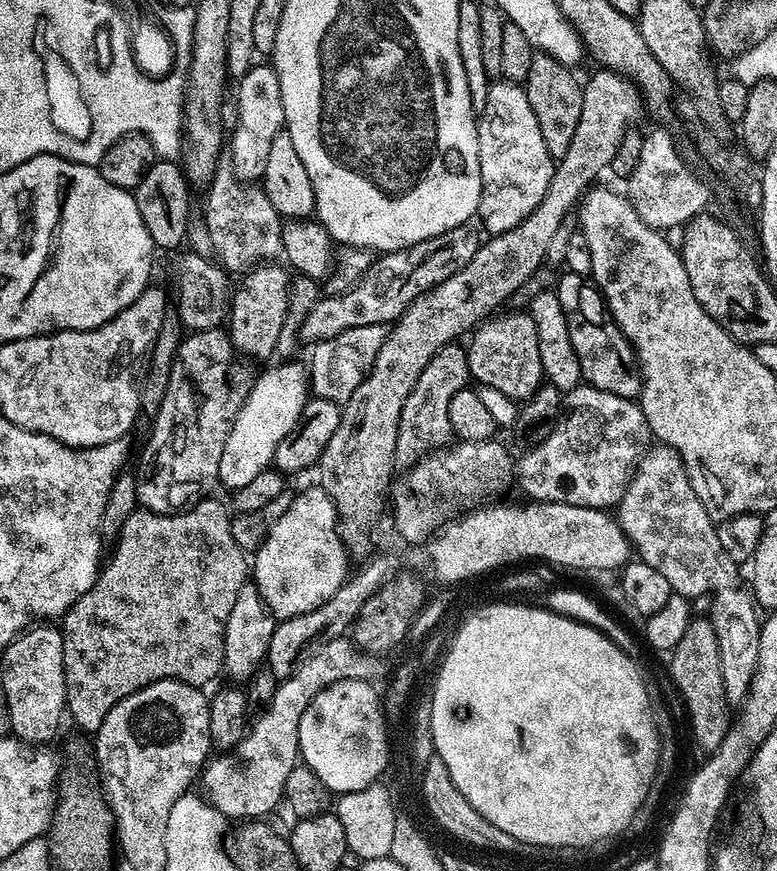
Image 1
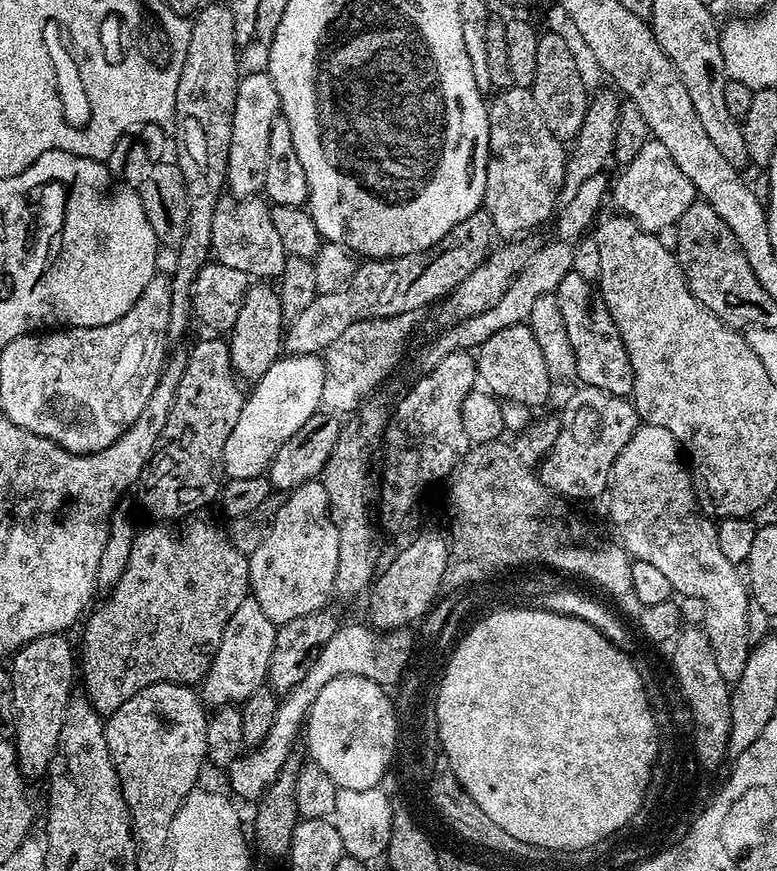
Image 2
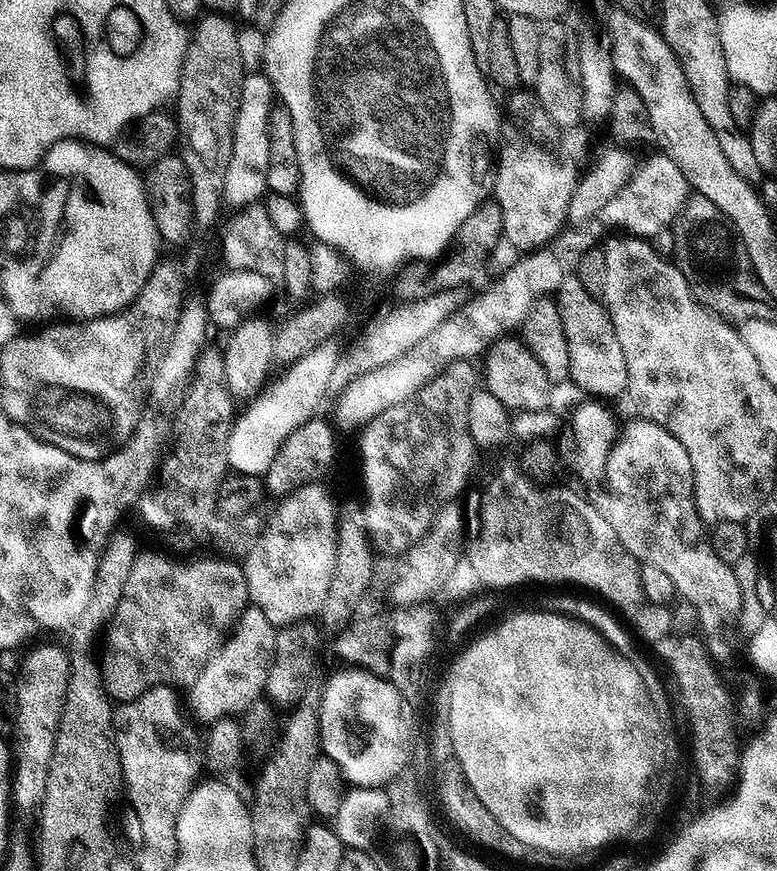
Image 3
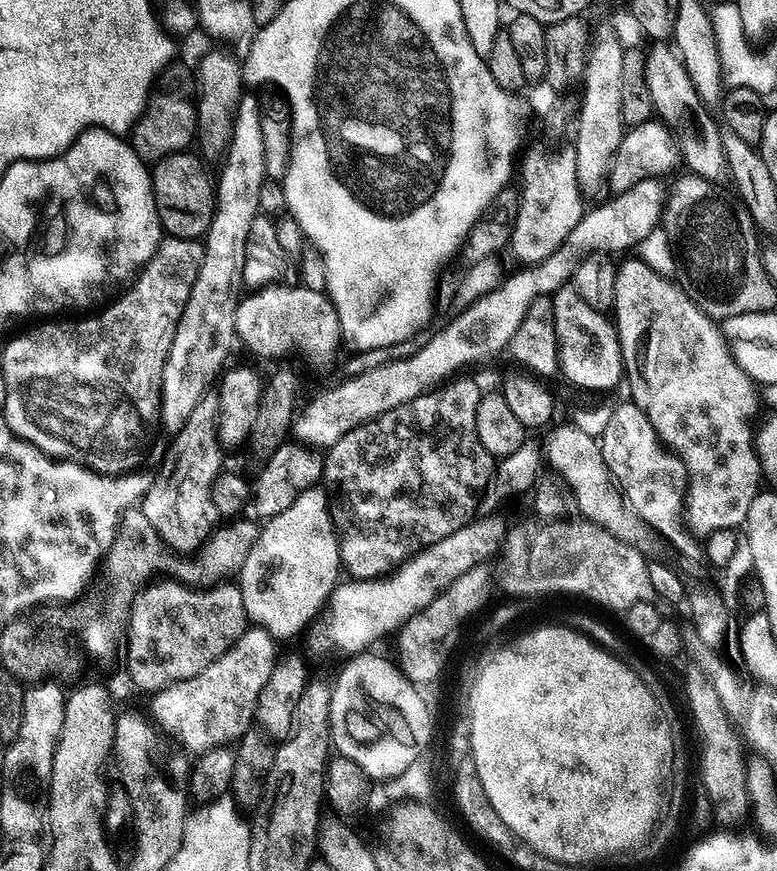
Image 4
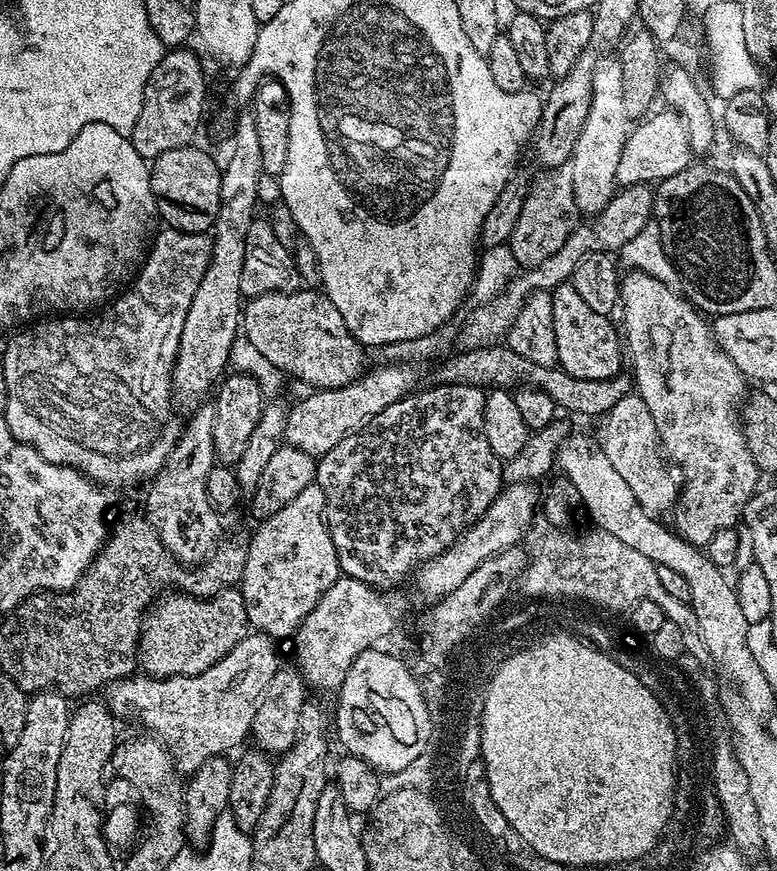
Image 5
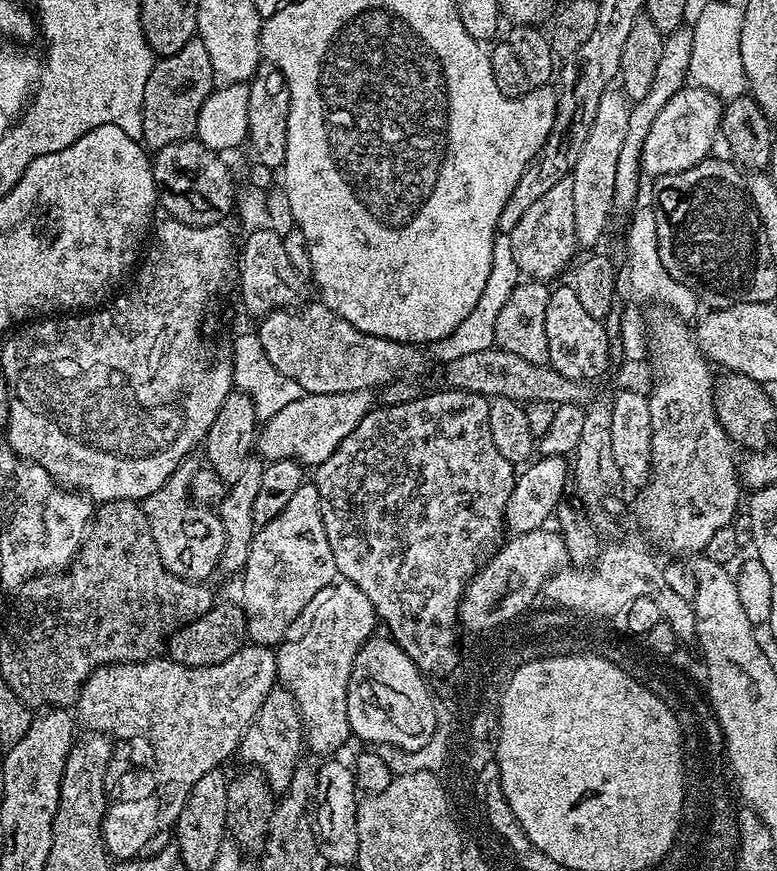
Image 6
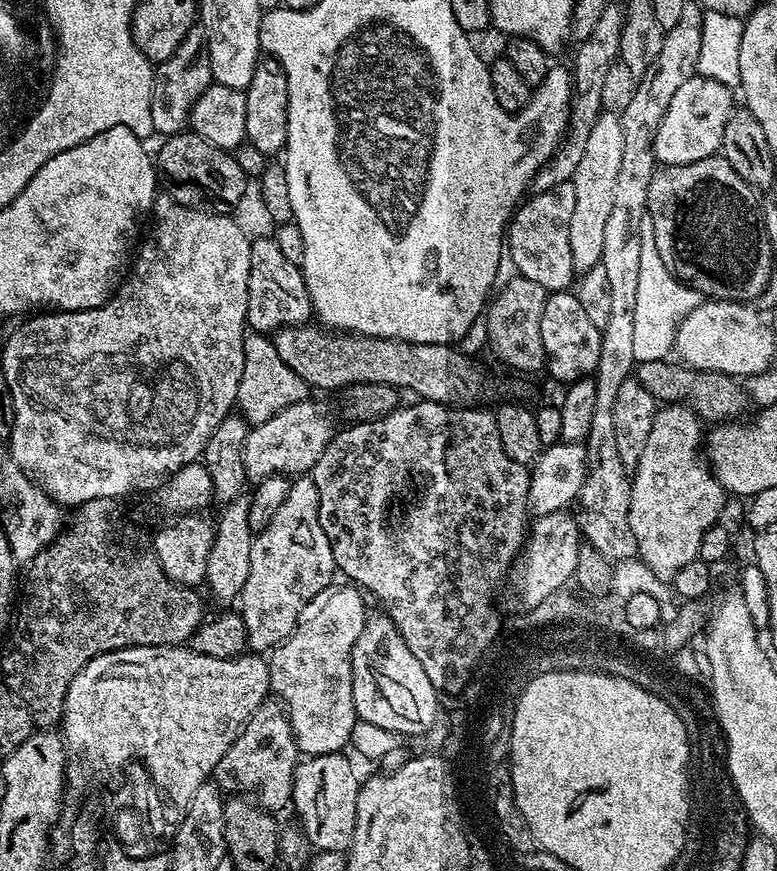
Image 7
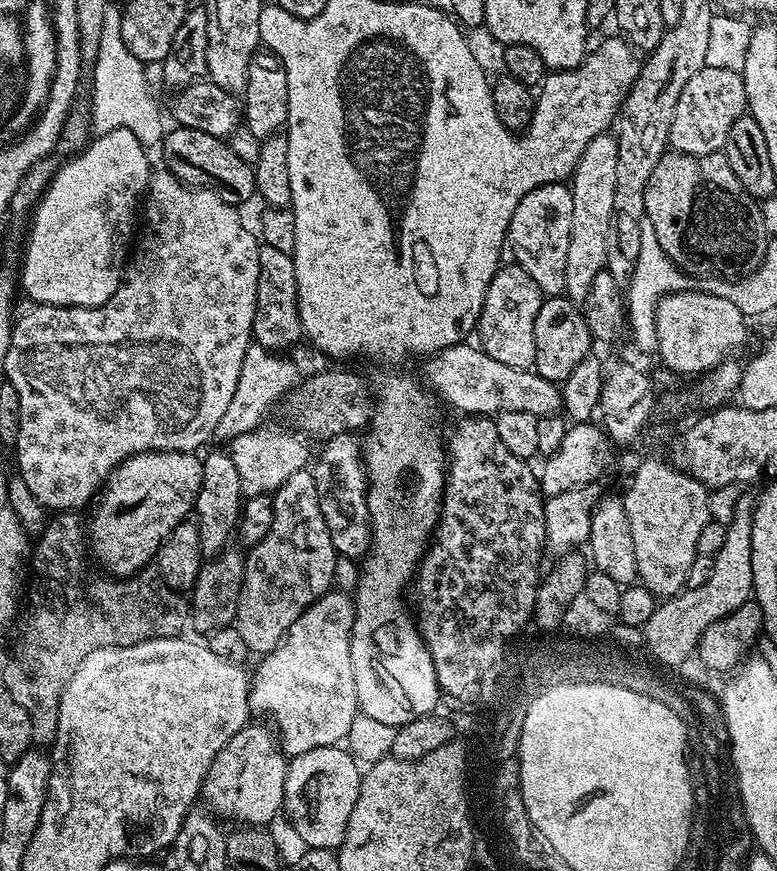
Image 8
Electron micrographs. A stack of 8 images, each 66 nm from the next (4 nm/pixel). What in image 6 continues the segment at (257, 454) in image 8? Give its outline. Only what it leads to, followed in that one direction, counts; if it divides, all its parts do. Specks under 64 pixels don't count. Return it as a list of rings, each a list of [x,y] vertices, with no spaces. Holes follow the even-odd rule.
[[[369,390],[313,396],[305,394],[296,402],[283,407],[278,414],[263,421],[254,445],[255,451],[265,461],[297,460],[305,466],[321,464],[326,462],[326,458],[330,458],[330,454],[334,454],[336,447],[356,429],[358,422],[362,422],[362,418],[373,407],[374,396]]]

